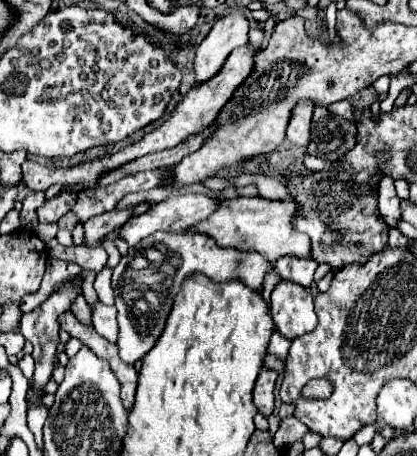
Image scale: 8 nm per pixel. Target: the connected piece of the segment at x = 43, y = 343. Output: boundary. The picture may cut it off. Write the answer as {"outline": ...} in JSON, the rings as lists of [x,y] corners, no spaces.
{"outline":[[[78,273],[76,277],[64,281],[38,309],[30,311],[30,313],[24,313],[22,315],[22,323],[20,323],[20,333],[24,335],[26,341],[30,341],[34,345],[34,351],[32,351],[32,357],[36,361],[36,369],[34,369],[34,377],[32,377],[32,383],[28,387],[28,393],[26,393],[26,401],[30,407],[38,407],[42,403],[42,397],[44,397],[44,387],[46,383],[52,379],[52,369],[54,369],[54,357],[56,357],[56,349],[58,349],[58,331],[60,331],[60,315],[64,315],[66,311],[72,309],[72,303],[76,301],[76,297],[82,293],[82,273]]]}

